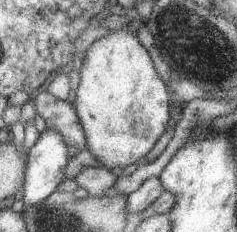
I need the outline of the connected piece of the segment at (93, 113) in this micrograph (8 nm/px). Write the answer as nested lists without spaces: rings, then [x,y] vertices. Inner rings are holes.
[[[127,27],[109,30],[85,52],[74,101],[87,132],[87,149],[107,169],[117,172],[145,159],[167,132],[171,120],[171,90],[139,42],[137,32],[132,34]]]

